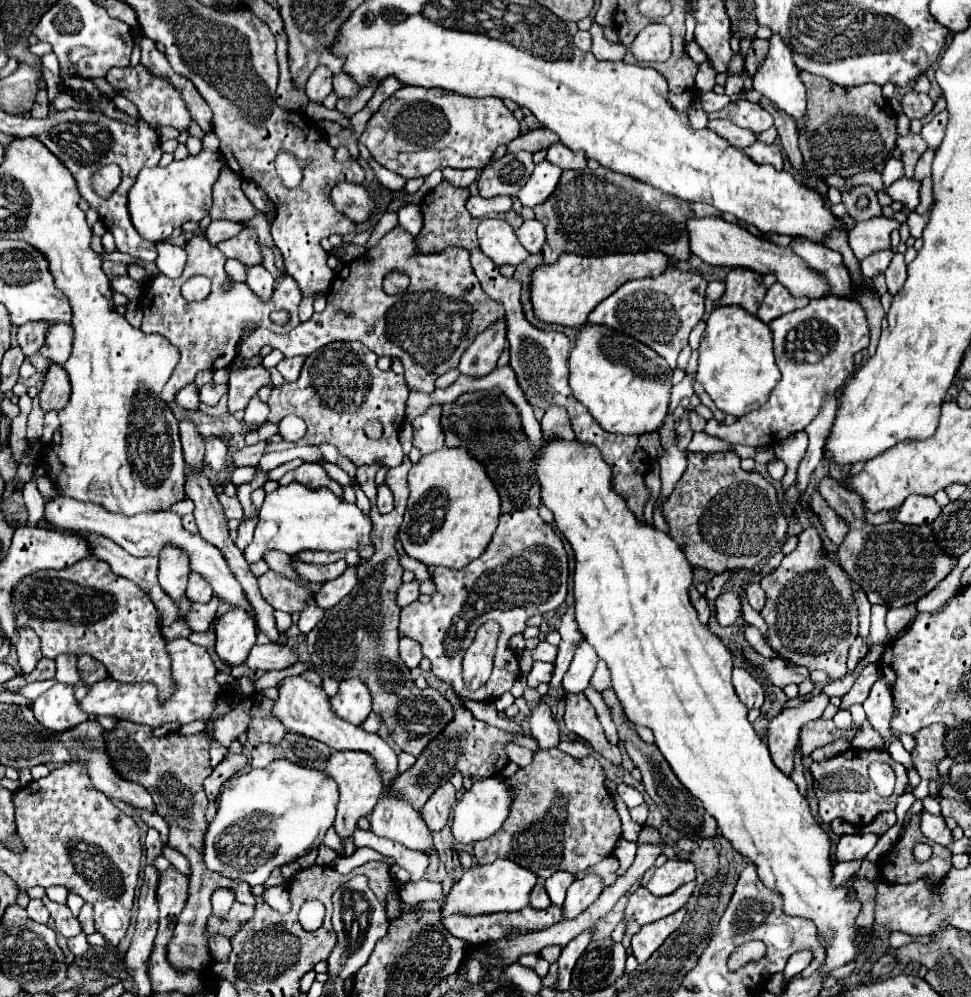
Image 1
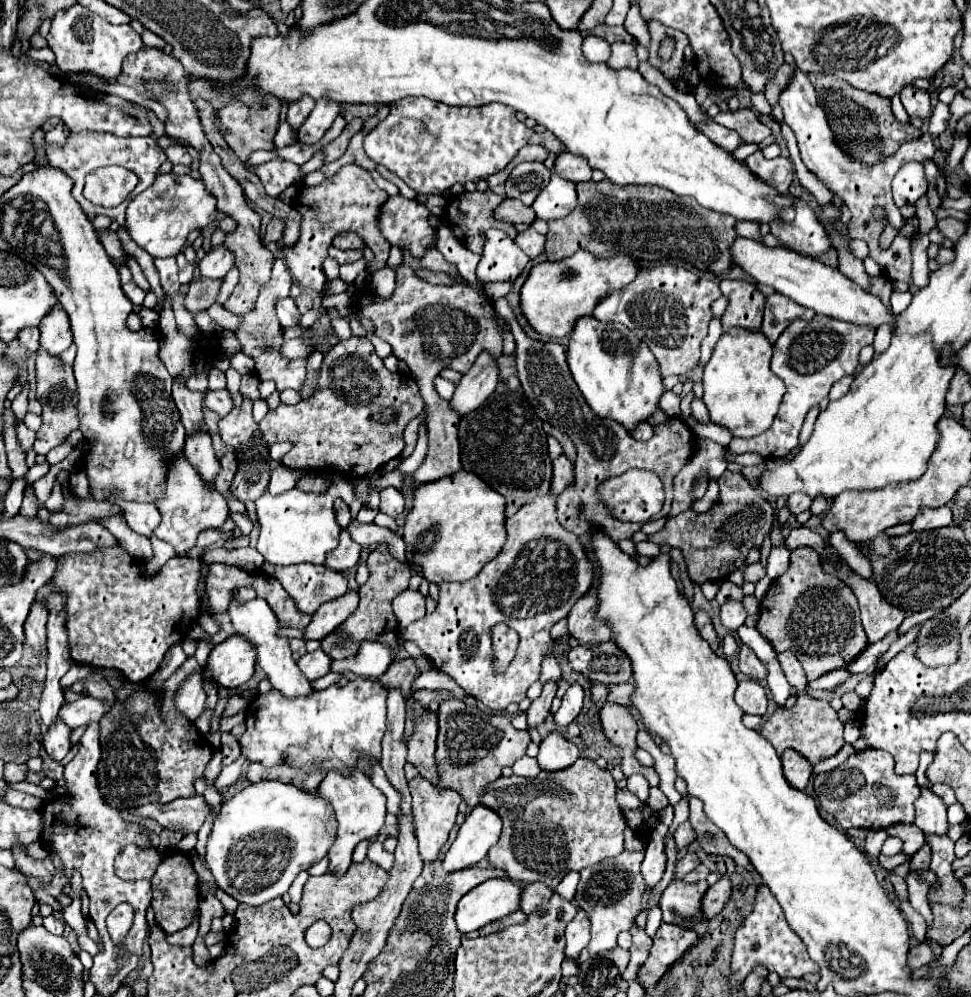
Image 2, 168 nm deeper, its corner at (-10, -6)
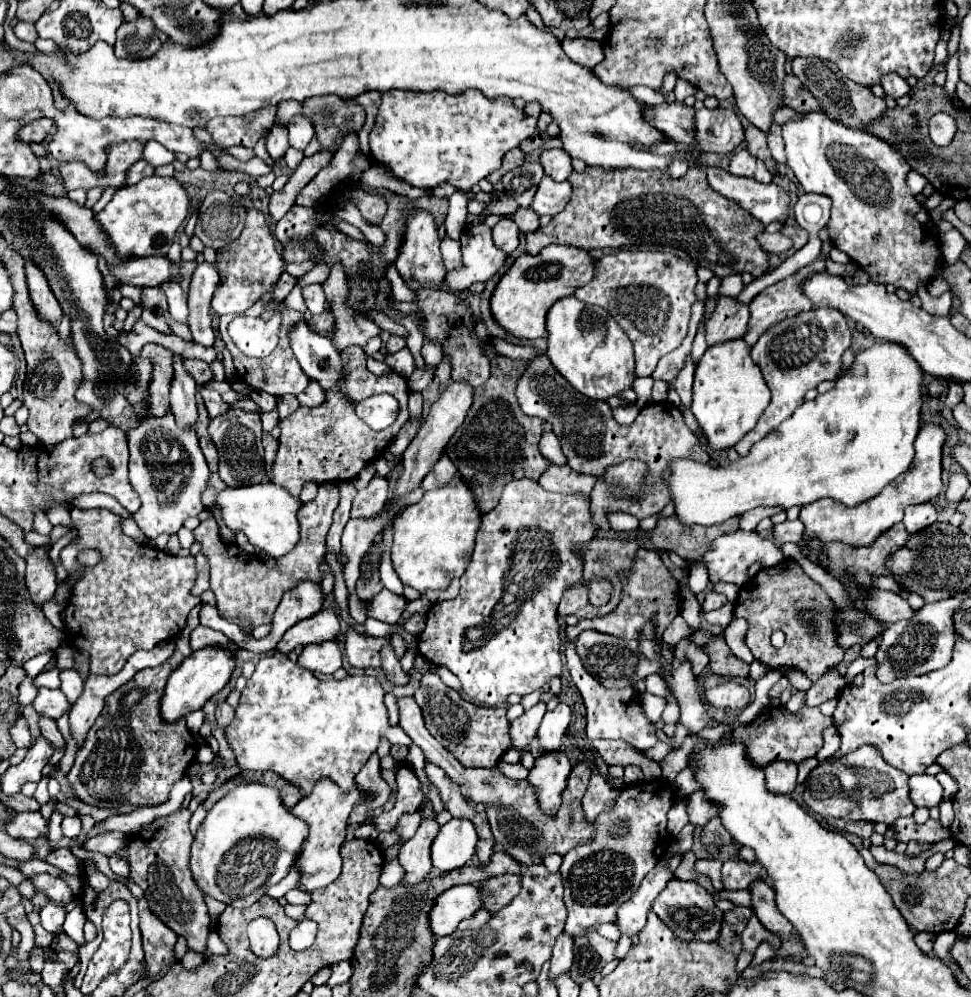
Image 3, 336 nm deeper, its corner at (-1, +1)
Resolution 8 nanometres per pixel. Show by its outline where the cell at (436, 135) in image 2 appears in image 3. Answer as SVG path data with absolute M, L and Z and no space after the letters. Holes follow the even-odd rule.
M389 90L383 94L377 120L369 132L369 150L371 158L391 170L399 180L419 186L435 188L443 182L453 184L461 190L471 188L481 178L501 168L501 158L511 148L517 148L523 140L531 138L537 128L537 120L527 116L523 110L517 110L509 100L489 102L479 90L467 90L461 96L451 94L405 94L403 90Z

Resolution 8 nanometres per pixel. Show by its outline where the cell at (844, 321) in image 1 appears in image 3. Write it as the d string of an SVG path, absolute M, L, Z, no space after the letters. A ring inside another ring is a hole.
M813 308L771 326L751 348L751 358L755 360L755 364L759 364L771 388L771 404L759 418L757 426L735 444L739 456L745 456L755 442L777 430L777 426L787 420L797 406L803 404L807 390L815 388L823 380L835 380L839 374L841 356L849 346L851 330L847 326L847 318L837 310Z

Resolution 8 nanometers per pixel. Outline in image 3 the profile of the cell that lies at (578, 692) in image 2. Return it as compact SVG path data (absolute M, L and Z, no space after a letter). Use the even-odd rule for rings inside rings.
M559 702L555 710L547 710L537 732L543 752L561 748L561 740L569 722L571 722L571 708L565 702Z

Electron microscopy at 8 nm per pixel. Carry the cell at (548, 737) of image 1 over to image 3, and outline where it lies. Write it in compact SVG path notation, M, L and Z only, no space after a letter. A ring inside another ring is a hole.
M541 752L535 758L527 780L537 788L539 804L547 814L555 814L561 806L561 792L569 770L571 762L565 752Z

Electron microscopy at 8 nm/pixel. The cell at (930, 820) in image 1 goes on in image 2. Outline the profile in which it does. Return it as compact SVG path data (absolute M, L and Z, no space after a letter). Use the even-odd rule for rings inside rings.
M922 789L920 797L914 801L916 807L916 821L924 833L936 833L936 835L946 835L948 831L948 821L946 821L946 805L942 797L938 797L932 789Z

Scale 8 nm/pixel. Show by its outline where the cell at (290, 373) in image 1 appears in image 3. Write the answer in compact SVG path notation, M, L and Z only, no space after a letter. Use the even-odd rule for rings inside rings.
M311 380L309 386L297 396L297 400L301 406L319 406L323 402L323 390L321 390L319 382Z

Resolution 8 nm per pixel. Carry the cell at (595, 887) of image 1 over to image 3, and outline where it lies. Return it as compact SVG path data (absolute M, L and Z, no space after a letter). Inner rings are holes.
M563 932L555 940L553 946L553 958L551 958L551 980L555 980L559 974L567 972L573 964L573 938Z

